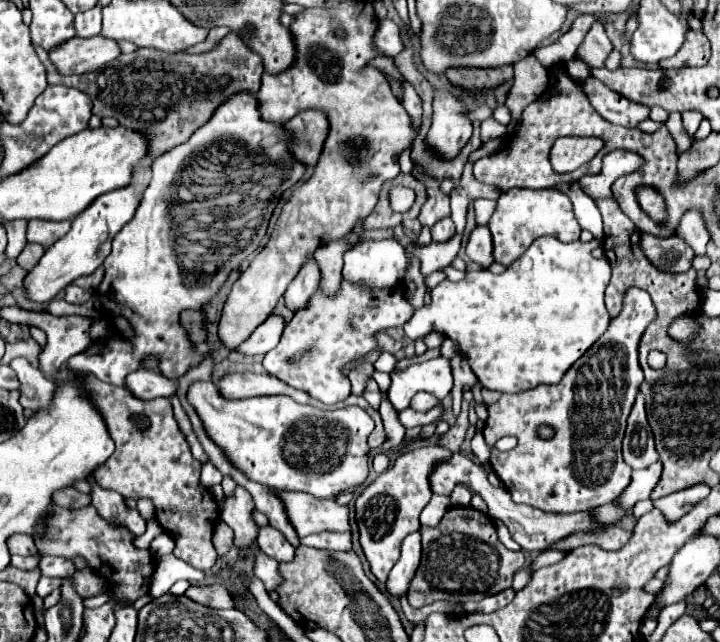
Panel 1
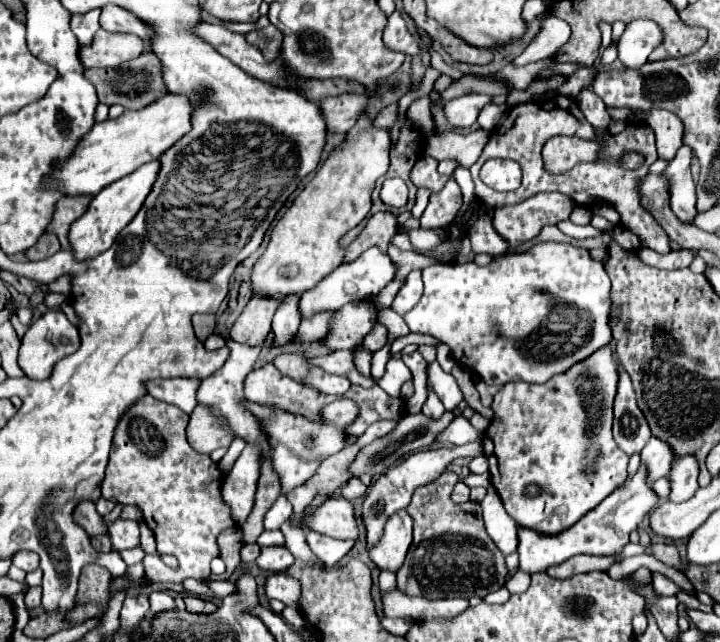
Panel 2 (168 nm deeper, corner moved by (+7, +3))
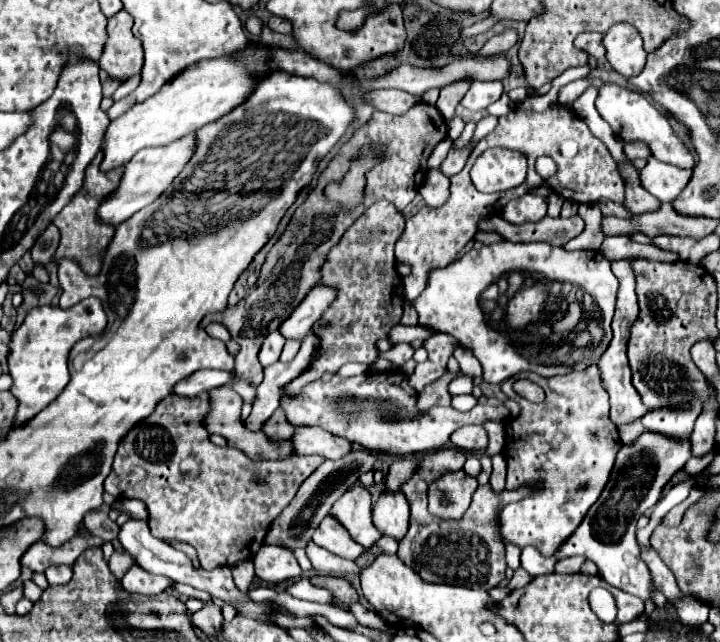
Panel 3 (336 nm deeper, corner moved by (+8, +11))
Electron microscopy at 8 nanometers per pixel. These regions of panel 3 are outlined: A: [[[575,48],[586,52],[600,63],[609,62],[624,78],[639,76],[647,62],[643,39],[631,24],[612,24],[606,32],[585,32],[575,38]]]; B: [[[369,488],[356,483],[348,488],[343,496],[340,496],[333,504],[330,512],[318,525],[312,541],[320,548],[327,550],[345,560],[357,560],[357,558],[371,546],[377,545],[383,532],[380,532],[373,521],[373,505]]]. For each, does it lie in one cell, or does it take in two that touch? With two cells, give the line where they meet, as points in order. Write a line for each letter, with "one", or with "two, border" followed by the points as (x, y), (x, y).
A: two, border (602, 34), (600, 45), (604, 49), (604, 60)
B: two, border (328, 513), (333, 515), (347, 530), (349, 535), (365, 548)

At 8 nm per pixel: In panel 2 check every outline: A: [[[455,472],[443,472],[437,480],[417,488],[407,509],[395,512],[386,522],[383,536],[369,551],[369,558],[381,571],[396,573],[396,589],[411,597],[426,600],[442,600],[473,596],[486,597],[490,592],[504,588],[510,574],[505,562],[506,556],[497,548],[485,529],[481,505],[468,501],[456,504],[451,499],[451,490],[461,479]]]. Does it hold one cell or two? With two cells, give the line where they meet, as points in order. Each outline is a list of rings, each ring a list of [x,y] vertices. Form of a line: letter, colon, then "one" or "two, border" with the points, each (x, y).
A: two, border (407, 509), (406, 511), (413, 521), (412, 541), (396, 573)

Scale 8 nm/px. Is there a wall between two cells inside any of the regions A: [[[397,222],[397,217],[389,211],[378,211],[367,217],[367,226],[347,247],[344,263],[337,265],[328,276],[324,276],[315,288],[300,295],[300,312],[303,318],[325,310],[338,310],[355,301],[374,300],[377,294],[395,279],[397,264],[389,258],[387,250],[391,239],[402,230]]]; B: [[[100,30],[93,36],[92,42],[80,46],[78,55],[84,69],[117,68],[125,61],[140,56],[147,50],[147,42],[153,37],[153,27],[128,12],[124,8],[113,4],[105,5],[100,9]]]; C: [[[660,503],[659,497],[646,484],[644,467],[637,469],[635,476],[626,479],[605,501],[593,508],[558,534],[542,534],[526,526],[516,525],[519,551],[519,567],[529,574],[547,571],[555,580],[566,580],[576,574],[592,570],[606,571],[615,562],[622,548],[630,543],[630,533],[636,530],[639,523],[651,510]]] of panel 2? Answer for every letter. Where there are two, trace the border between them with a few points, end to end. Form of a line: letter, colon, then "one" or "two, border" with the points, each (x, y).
A: two, border (386, 251), (377, 246), (372, 246), (366, 248), (354, 259), (344, 262)
B: two, border (100, 29), (105, 29), (109, 32), (132, 33), (146, 42)
C: two, border (616, 558), (612, 555), (578, 553), (571, 555), (566, 560), (551, 565), (546, 570)

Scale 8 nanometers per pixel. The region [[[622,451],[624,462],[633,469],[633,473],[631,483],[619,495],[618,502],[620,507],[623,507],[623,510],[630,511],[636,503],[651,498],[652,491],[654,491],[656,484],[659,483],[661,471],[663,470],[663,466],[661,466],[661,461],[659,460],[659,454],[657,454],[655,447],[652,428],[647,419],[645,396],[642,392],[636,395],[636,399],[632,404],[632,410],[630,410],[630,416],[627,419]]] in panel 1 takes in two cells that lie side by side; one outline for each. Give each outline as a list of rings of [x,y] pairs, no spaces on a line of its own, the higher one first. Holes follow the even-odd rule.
[[[636,395],[623,438],[623,459],[633,470],[646,469],[659,460],[652,428],[647,419],[645,396]]]
[[[660,460],[655,461],[646,469],[633,470],[631,483],[619,495],[620,507],[630,511],[636,503],[650,499],[652,491],[660,481],[662,470],[663,466],[661,466]]]

